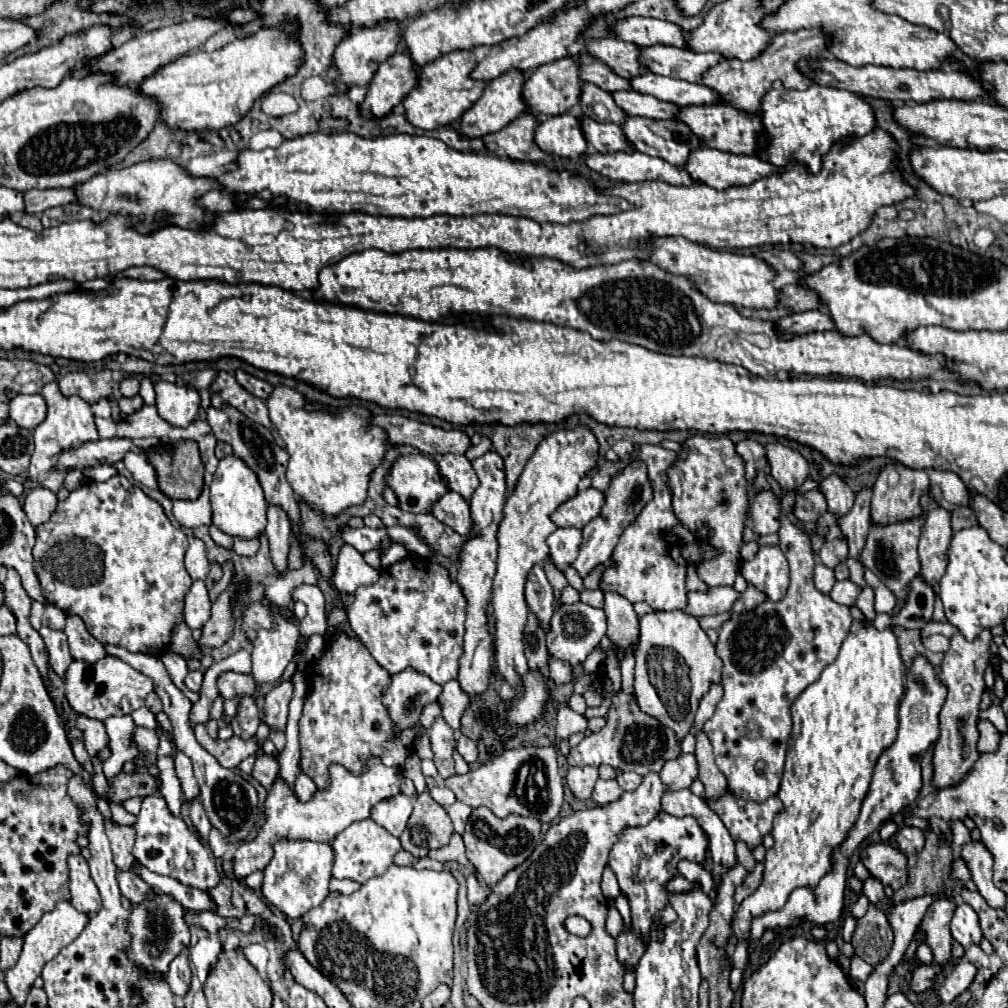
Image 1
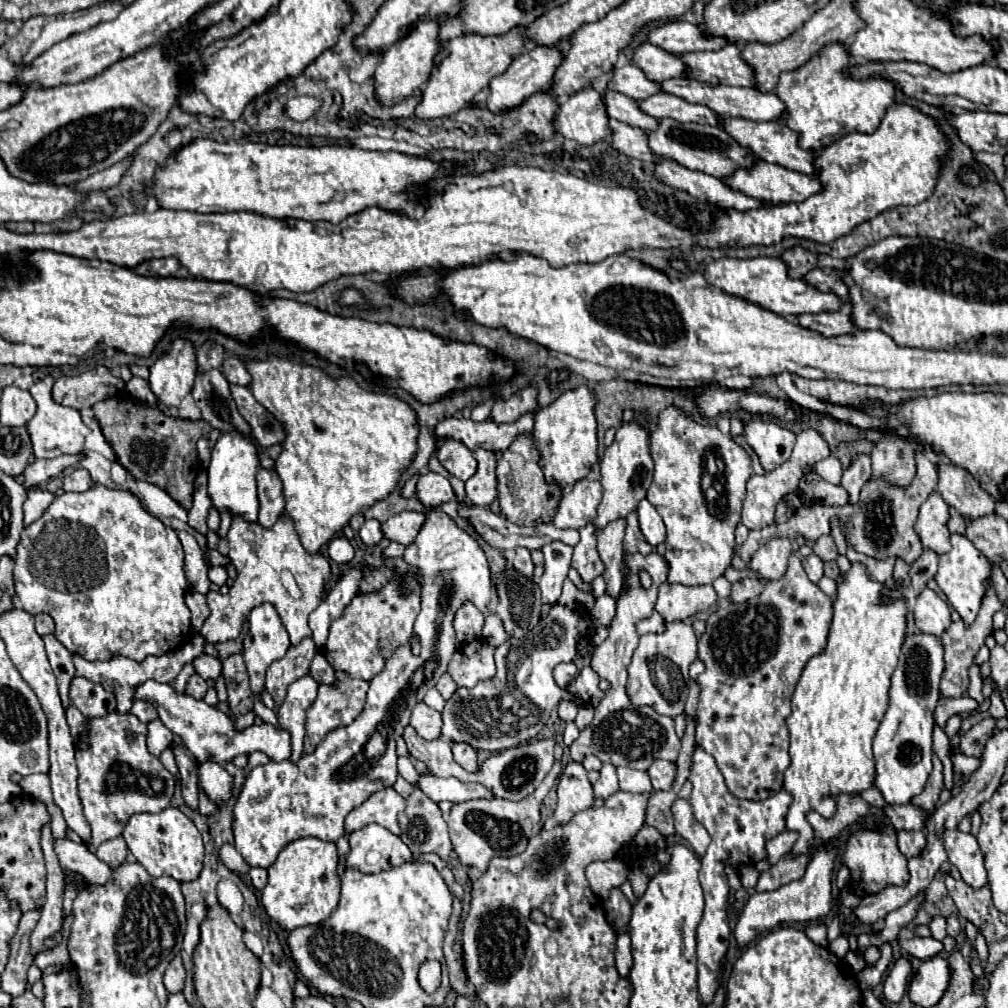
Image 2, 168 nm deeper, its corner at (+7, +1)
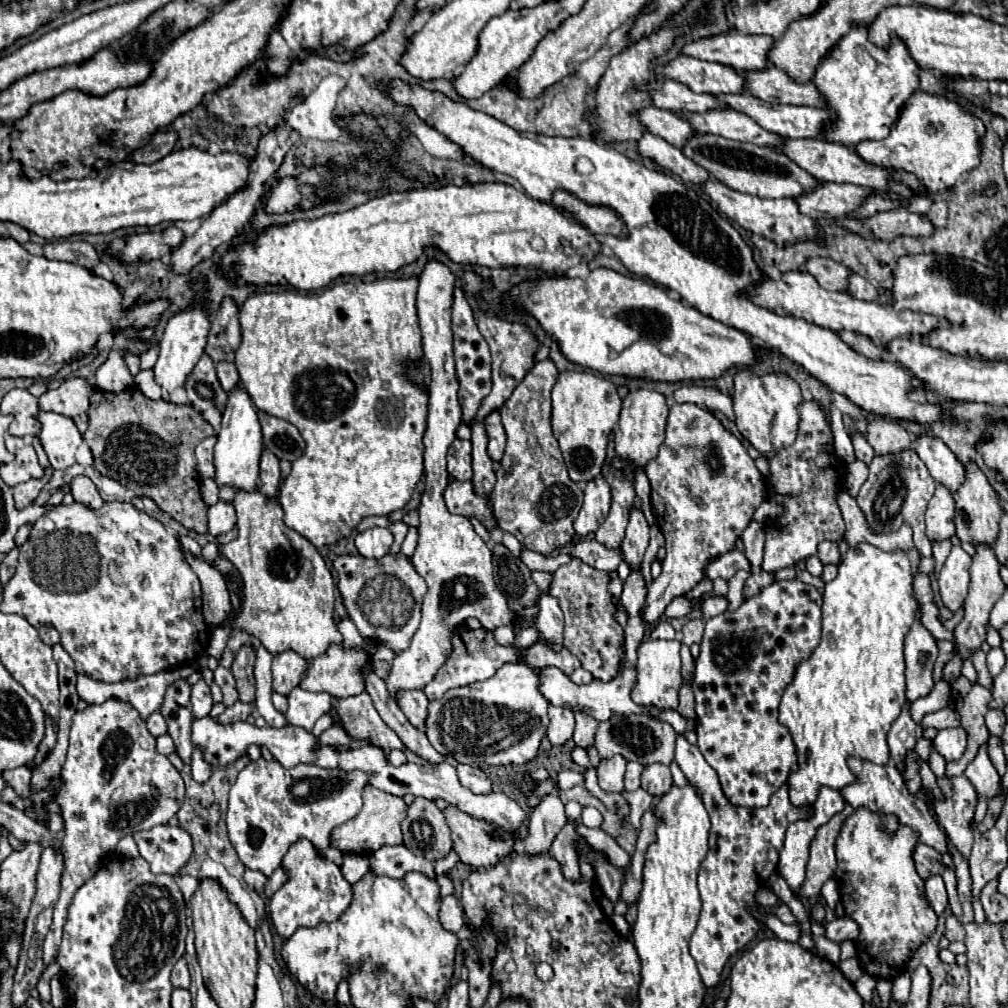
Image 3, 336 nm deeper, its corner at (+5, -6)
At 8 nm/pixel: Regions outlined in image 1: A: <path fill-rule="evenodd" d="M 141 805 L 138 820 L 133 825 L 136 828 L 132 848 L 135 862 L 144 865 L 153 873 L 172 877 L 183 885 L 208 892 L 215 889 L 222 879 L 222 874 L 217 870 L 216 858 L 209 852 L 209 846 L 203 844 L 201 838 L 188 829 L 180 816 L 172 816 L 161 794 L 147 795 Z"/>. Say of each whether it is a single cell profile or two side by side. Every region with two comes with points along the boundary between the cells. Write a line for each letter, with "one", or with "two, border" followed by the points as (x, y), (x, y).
A: one

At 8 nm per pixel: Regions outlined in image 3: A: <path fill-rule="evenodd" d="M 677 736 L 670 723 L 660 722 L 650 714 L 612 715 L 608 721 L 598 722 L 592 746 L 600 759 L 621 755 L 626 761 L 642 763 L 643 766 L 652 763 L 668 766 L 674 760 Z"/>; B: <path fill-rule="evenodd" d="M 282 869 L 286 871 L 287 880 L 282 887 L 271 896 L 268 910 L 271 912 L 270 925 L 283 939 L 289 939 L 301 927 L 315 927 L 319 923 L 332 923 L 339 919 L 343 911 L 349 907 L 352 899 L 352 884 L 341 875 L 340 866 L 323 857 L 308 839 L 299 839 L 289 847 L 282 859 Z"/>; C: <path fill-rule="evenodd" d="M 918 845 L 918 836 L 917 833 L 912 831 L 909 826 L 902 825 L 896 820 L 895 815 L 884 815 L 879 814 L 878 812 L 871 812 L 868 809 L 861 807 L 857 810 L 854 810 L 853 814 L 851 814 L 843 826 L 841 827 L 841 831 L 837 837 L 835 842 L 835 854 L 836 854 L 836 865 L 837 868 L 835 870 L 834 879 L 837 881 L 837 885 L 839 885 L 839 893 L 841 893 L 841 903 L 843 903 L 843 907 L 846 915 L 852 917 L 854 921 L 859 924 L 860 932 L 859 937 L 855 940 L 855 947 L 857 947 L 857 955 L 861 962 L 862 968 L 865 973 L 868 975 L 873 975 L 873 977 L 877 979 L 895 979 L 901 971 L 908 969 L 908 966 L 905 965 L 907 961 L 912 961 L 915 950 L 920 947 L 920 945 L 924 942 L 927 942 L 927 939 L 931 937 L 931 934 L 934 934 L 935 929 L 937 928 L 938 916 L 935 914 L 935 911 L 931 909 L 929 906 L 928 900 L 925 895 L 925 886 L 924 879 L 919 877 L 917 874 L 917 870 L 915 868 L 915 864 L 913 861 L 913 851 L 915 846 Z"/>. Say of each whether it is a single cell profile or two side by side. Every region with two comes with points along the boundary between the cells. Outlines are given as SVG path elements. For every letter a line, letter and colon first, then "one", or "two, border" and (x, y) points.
A: one
B: one
C: one

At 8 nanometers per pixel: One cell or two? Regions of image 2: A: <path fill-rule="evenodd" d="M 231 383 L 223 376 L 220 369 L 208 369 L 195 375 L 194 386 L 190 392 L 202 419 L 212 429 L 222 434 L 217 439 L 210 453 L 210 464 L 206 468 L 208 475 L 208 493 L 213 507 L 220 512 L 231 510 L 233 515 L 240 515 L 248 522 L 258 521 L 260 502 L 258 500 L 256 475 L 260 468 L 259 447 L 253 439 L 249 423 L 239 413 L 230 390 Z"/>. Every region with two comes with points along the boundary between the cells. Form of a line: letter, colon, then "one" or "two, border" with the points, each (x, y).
A: two, border (222, 433), (238, 428), (251, 434)

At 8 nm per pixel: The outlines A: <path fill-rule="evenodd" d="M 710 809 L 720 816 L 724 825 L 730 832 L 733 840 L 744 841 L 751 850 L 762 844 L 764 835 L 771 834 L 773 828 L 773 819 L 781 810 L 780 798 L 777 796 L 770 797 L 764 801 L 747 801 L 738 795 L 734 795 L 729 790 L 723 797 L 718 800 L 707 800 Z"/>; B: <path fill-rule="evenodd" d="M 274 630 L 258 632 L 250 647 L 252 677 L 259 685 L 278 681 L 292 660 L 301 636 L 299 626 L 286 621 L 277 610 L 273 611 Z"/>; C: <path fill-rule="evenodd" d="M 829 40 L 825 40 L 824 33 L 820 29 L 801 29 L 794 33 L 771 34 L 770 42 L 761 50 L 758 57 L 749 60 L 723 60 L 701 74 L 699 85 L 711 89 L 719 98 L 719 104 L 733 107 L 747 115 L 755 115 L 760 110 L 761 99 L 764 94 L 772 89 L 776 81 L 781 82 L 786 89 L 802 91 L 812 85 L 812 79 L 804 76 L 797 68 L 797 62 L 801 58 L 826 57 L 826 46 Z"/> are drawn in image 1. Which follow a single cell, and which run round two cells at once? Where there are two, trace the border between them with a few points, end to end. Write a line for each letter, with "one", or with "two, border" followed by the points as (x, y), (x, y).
A: one
B: one
C: one

